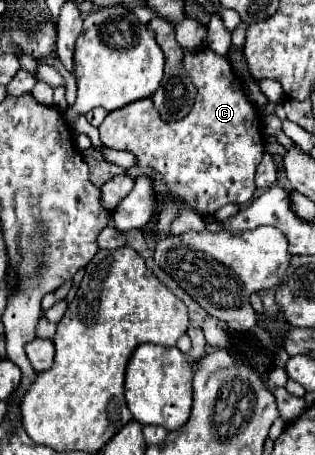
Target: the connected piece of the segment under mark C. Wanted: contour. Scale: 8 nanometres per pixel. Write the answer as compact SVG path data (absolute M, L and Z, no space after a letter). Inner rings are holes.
M198 49L194 53L184 51L182 67L190 75L196 87L194 109L190 109L186 117L178 121L162 121L158 109L154 109L152 97L144 97L142 101L134 101L134 105L124 105L122 109L110 111L100 125L100 141L104 145L108 145L110 149L130 151L136 157L138 167L154 169L164 181L168 193L160 195L158 201L160 207L156 219L158 233L170 231L172 221L182 215L184 205L190 207L198 217L206 217L206 215L214 215L220 207L228 203L238 203L238 205L250 203L256 193L254 173L264 155L264 139L260 133L260 117L256 105L248 99L246 91L238 85L230 61L224 55L214 53L212 49Z

